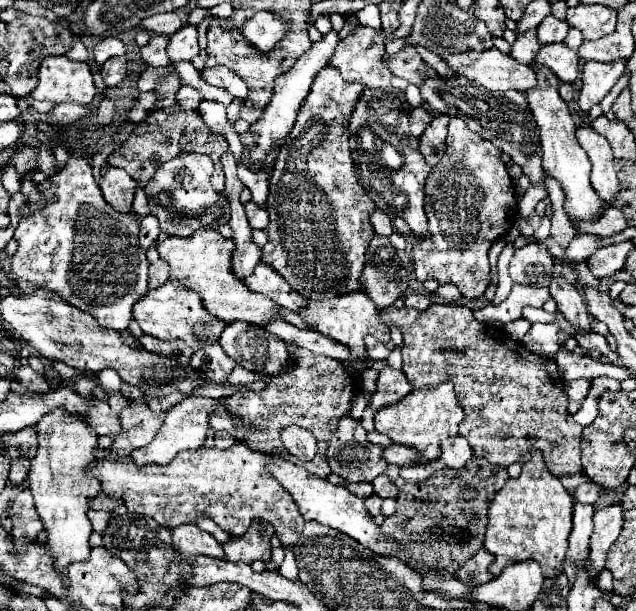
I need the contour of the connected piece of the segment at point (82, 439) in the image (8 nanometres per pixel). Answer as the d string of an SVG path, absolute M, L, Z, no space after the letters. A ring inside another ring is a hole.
M64 409L46 413L36 425L38 453L30 467L30 489L34 495L36 511L48 531L48 545L56 559L56 569L66 571L66 565L74 561L86 561L90 557L88 537L92 533L90 519L86 517L88 499L100 491L98 481L90 477L90 465L94 465L94 449L98 435L86 423L82 415L70 415Z

